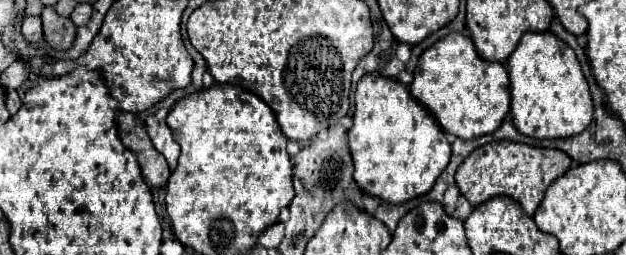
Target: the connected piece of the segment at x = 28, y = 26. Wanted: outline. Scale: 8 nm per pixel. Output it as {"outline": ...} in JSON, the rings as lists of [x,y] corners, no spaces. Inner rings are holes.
{"outline":[[[26,16],[24,22],[22,22],[22,34],[24,38],[28,38],[28,42],[42,42],[44,36],[42,36],[42,20],[40,16]]]}

